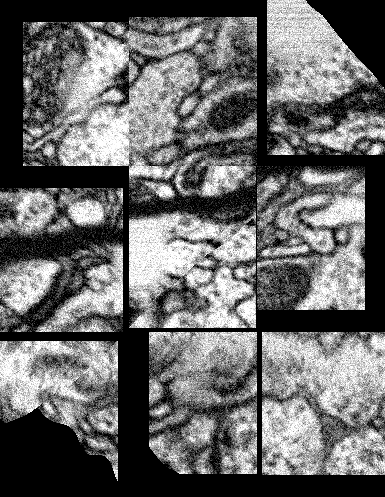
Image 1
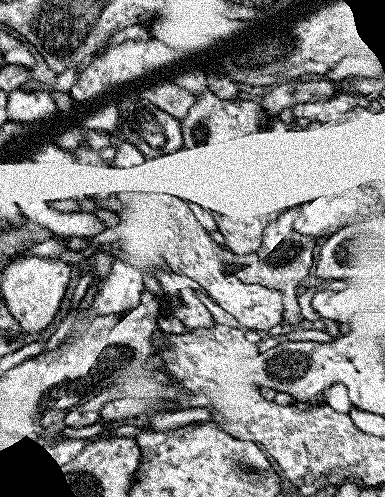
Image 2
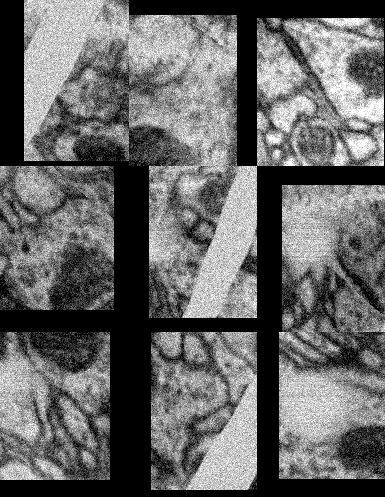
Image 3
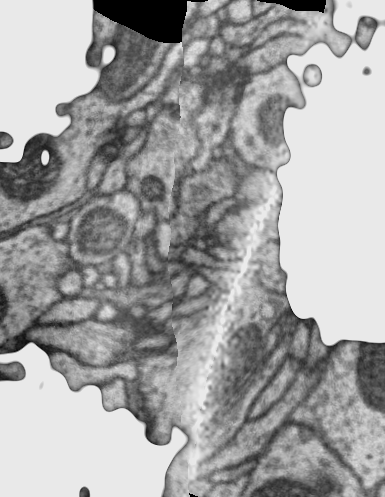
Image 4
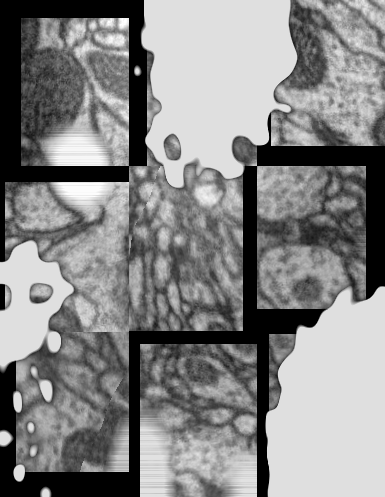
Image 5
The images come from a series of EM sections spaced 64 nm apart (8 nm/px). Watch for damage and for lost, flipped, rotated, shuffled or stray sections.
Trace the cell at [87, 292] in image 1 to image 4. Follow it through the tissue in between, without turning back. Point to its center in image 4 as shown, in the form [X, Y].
[197, 286]

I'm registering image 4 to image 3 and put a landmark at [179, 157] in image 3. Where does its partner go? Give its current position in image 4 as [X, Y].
[243, 346]

